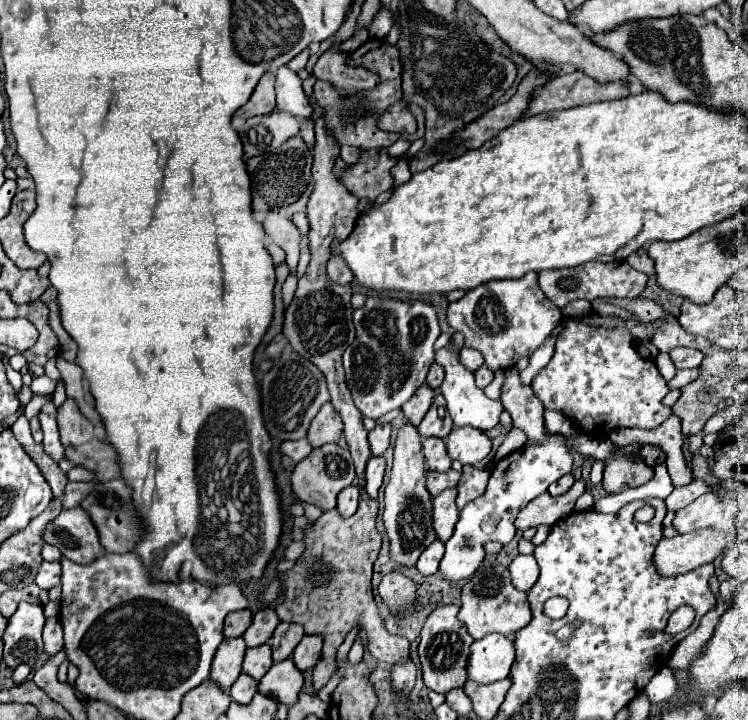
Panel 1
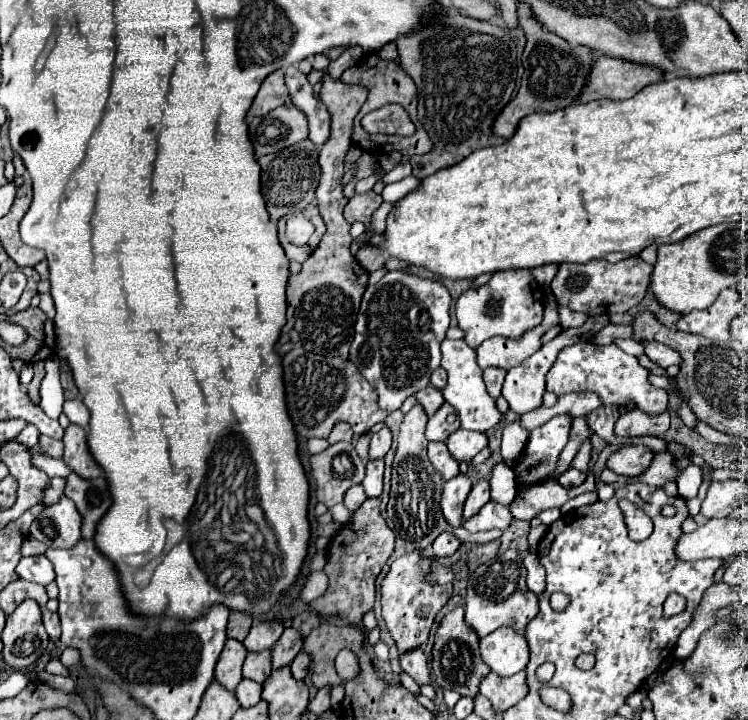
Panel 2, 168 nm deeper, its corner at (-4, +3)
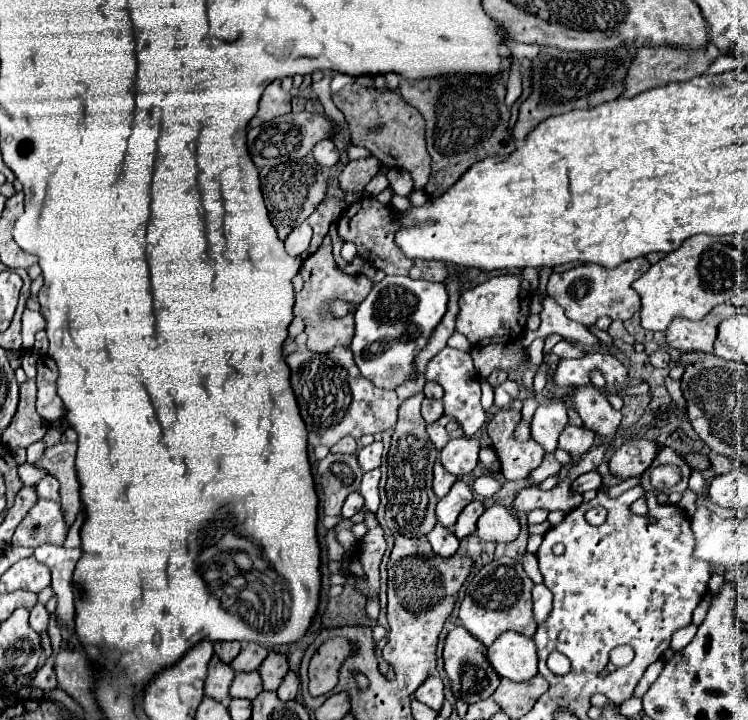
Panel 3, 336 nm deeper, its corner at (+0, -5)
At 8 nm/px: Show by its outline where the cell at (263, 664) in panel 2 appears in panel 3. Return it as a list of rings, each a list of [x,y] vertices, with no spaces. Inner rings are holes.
[[[248,671],[248,673],[238,673],[234,677],[234,683],[230,687],[230,697],[242,697],[242,699],[256,699],[258,693],[262,693],[262,681],[258,671]]]

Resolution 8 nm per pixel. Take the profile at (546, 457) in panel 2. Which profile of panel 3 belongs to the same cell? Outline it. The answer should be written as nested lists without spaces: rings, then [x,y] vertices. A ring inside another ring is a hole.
[[[558,399],[544,401],[532,419],[532,437],[546,453],[556,451],[558,437],[568,425],[568,413]]]

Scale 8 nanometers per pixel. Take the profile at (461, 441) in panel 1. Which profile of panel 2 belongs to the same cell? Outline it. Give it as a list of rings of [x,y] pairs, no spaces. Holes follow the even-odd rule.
[[[458,429],[454,431],[448,439],[446,439],[448,451],[450,455],[462,463],[462,461],[472,461],[474,455],[478,455],[486,445],[488,445],[488,437],[484,433],[476,433],[476,431],[466,431],[466,429]]]

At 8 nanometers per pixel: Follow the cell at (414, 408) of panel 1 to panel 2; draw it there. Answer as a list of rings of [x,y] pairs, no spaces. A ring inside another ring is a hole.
[[[428,385],[428,387],[422,389],[422,391],[418,391],[416,397],[418,397],[418,403],[424,407],[424,411],[426,411],[428,417],[432,417],[432,415],[442,407],[442,403],[444,403],[442,391],[434,389],[432,385]]]

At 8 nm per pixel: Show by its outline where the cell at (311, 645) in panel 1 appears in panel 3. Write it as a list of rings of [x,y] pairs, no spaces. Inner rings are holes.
[[[288,671],[276,693],[278,693],[278,697],[282,701],[290,701],[290,699],[294,699],[298,695],[298,691],[300,691],[300,679],[298,679],[298,675],[294,671]]]

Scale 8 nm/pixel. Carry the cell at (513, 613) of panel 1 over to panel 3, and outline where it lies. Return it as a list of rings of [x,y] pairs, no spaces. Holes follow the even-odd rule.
[[[500,557],[492,563],[484,565],[474,577],[480,577],[486,585],[470,585],[466,589],[466,597],[460,605],[460,619],[462,625],[486,647],[496,641],[496,637],[504,631],[516,631],[526,637],[532,637],[536,631],[536,621],[532,615],[532,595],[530,589],[534,583],[524,573],[518,559],[512,557]]]

